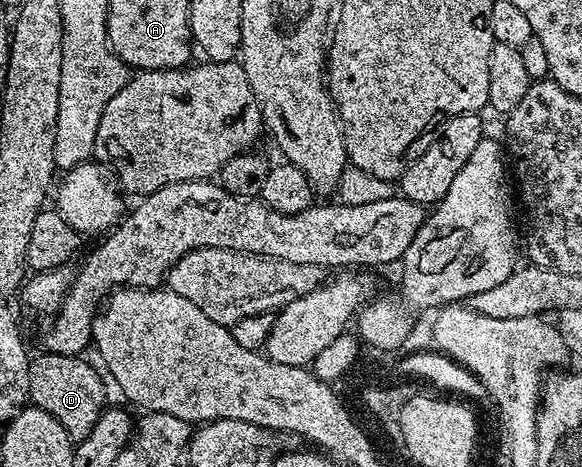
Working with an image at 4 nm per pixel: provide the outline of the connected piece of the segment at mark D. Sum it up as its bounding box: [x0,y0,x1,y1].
[29,351,107,442]

